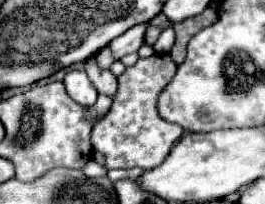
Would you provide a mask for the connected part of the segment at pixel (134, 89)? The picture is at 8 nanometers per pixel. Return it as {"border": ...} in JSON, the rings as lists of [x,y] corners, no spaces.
{"border":[[[154,54],[150,58],[140,58],[118,78],[118,94],[112,108],[94,124],[92,130],[92,148],[106,156],[106,168],[156,168],[182,138],[184,128],[174,122],[166,122],[158,114],[158,96],[174,74],[176,64],[172,58],[168,54]]]}

